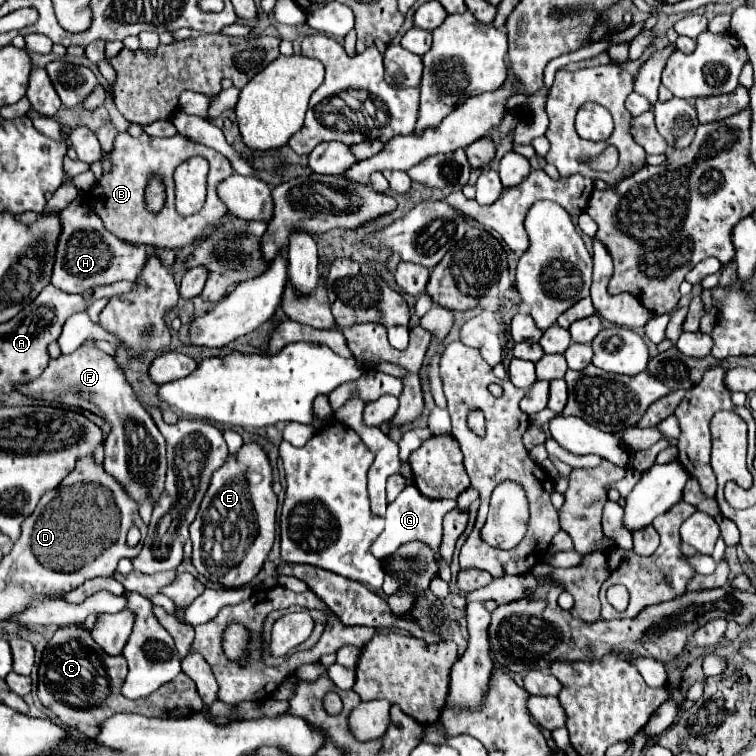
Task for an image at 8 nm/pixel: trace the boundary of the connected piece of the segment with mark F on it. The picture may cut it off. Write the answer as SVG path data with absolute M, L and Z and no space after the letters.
M87 341L75 353L51 359L41 377L17 389L33 399L61 401L71 407L89 409L107 417L111 431L105 439L105 471L123 485L135 503L141 505L151 499L151 503L157 505L157 499L165 491L165 439L151 415L137 401L123 371L107 353L95 349L91 341Z

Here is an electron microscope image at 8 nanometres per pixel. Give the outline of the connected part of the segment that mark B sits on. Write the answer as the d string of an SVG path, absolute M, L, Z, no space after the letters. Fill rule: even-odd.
M123 131L123 133L117 133L109 159L111 159L111 169L103 171L101 179L97 179L89 199L99 199L99 201L91 201L93 211L97 211L97 215L113 235L119 235L119 239L125 239L127 243L137 243L153 249L165 249L165 247L179 249L199 241L203 237L203 231L209 225L219 223L227 215L227 207L219 201L215 187L233 173L231 163L227 157L223 157L221 153L201 143L193 143L183 135L151 137L143 133L141 137L131 137L129 133ZM193 155L205 157L211 165L209 177L207 177L207 201L197 215L179 217L175 211L173 171L179 163L183 163ZM151 177L159 177L165 187L165 207L159 213L153 213L145 207L145 187L149 185Z

